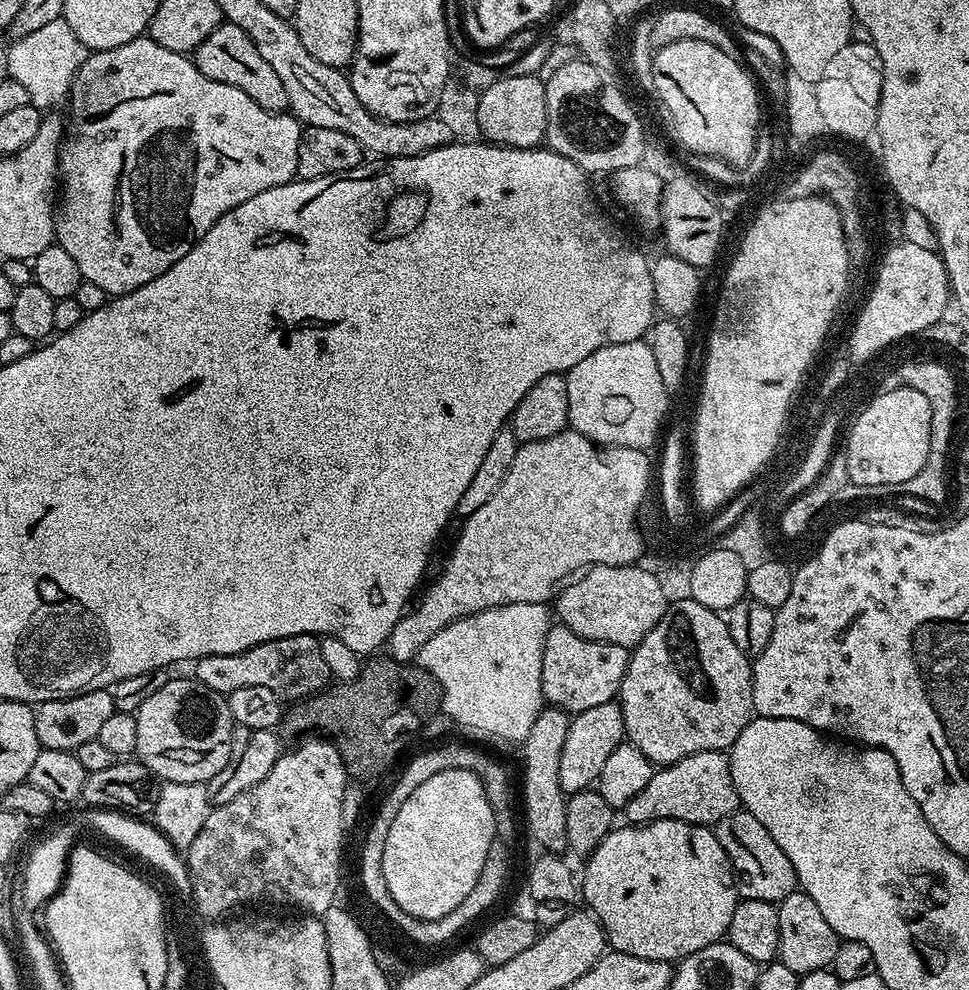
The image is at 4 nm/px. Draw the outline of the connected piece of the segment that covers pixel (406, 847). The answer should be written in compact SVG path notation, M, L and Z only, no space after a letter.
M468 769L444 770L434 774L403 803L386 838L382 870L394 902L414 919L436 920L450 914L478 881L496 835L495 814L479 777Z

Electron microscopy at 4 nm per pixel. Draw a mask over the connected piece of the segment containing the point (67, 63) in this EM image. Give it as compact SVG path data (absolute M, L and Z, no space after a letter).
M62 18L34 30L34 34L26 34L26 38L12 40L7 49L9 77L19 82L26 94L30 94L32 107L41 110L69 99L74 78L90 54L90 49L78 42L78 34L74 34L74 30L70 30Z

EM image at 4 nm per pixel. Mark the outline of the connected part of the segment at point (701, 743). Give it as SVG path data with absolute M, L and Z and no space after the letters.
M692 599L674 601L670 604L668 611L662 614L658 626L654 626L654 630L650 630L650 634L646 634L646 638L642 638L642 642L631 649L626 674L622 678L618 703L625 718L624 734L627 743L642 750L642 754L646 754L646 758L650 758L650 762L654 766L673 764L690 754L699 752L724 752L731 749L738 734L742 734L742 730L754 716L752 710L752 660L746 654L742 654L742 650L738 650L734 638L730 638L728 621L721 613L710 610L706 606L702 606L702 602L694 602Z

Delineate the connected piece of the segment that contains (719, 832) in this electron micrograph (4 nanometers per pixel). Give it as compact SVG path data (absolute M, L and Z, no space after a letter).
M737 810L715 824L714 831L722 850L726 850L736 877L736 890L740 900L761 900L779 905L790 893L797 891L796 871L782 846L770 838L770 830L751 816L747 810Z

